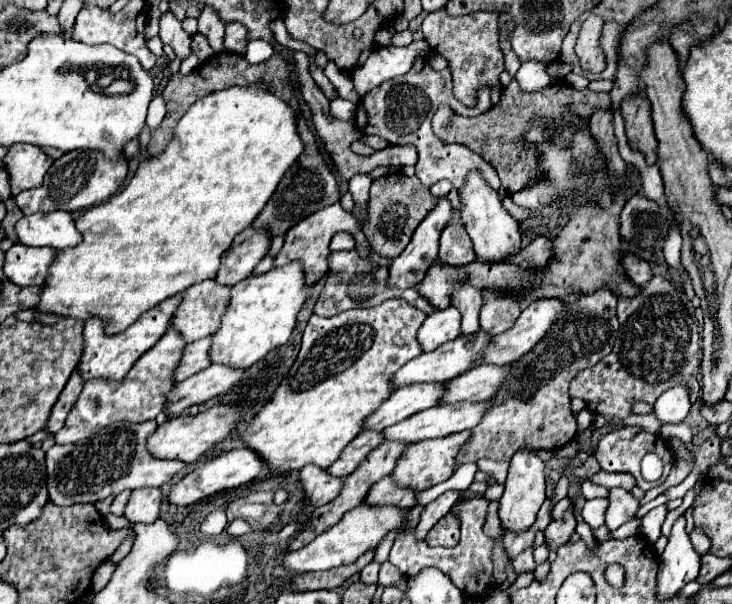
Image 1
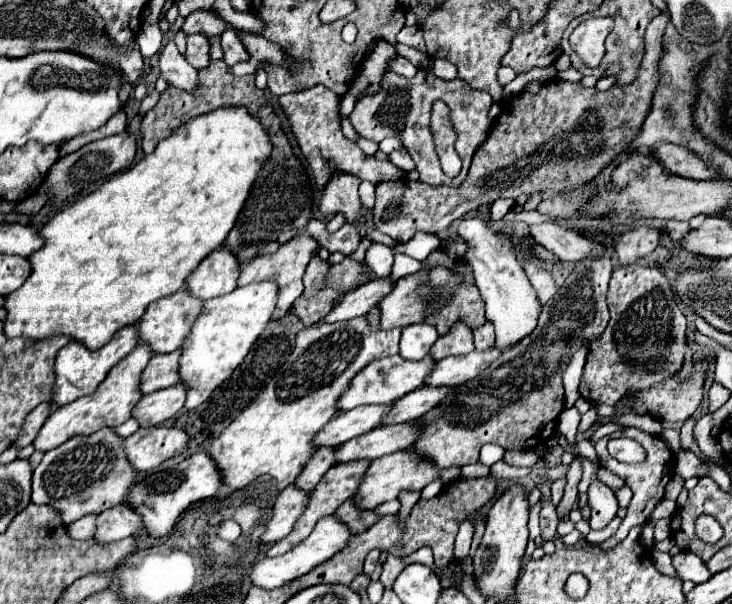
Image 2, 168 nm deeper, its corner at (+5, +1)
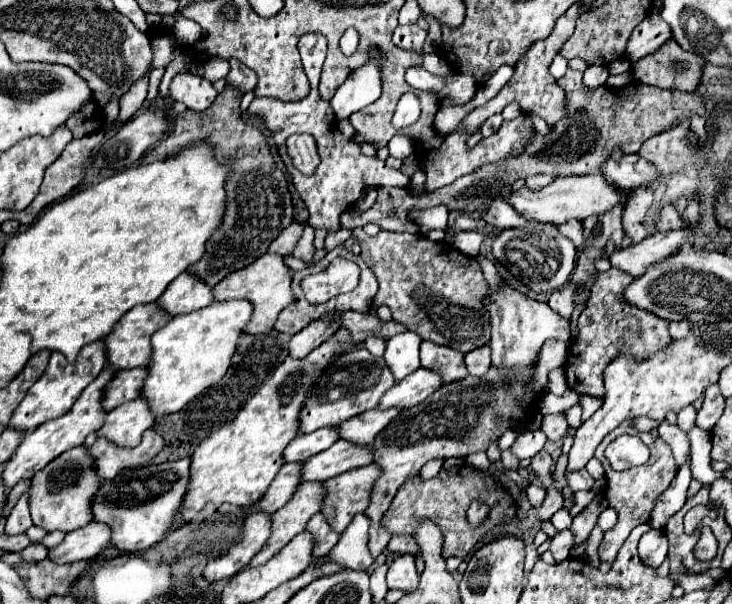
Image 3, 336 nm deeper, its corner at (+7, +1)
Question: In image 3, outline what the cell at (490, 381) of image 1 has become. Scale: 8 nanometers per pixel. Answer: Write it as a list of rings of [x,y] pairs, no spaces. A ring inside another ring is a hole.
[[[372,409],[364,411],[364,415],[356,415],[348,419],[348,423],[340,423],[338,437],[344,441],[350,441],[354,445],[370,445],[372,439],[400,413],[400,409]]]

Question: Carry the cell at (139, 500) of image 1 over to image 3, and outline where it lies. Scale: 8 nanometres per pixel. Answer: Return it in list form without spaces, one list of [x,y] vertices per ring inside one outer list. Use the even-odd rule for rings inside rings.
[[[90,521],[86,527],[68,533],[62,543],[48,549],[48,559],[58,565],[92,559],[108,545],[108,535],[108,527]]]

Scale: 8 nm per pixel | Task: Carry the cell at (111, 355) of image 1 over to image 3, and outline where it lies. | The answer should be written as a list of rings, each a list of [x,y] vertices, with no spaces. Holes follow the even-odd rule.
[[[94,341],[94,343],[86,345],[78,353],[78,357],[72,365],[64,359],[64,355],[52,353],[44,375],[30,387],[30,391],[26,393],[22,403],[16,407],[16,411],[14,411],[14,415],[8,423],[8,429],[32,431],[32,429],[40,427],[42,423],[46,423],[50,419],[58,419],[64,413],[68,413],[72,409],[72,405],[76,403],[76,399],[80,397],[80,393],[100,375],[104,365],[106,365],[106,351],[104,351],[104,345],[100,341]]]

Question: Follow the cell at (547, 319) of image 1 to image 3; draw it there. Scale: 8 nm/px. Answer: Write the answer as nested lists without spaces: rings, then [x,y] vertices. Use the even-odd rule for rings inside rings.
[[[420,367],[412,375],[408,375],[406,379],[402,379],[394,387],[390,387],[382,395],[378,409],[390,409],[390,407],[398,407],[398,409],[406,407],[408,409],[408,407],[414,407],[416,403],[424,401],[438,387],[442,387],[440,379],[436,379],[436,375],[432,375],[432,371],[424,371]]]

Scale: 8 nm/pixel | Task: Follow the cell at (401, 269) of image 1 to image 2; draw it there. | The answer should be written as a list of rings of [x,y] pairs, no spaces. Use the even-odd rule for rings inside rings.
[[[392,275],[380,279],[372,279],[370,283],[360,285],[356,291],[348,293],[346,299],[342,299],[342,303],[338,307],[334,307],[322,321],[342,321],[342,319],[352,319],[352,317],[360,317],[366,315],[370,307],[378,305],[382,301],[382,297],[386,297],[394,287]]]

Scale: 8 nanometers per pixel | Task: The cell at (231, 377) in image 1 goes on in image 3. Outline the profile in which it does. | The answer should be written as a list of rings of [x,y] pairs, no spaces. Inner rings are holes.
[[[134,399],[110,411],[96,435],[106,437],[118,447],[136,447],[140,443],[140,435],[150,429],[154,421],[156,419],[148,411],[144,399]]]

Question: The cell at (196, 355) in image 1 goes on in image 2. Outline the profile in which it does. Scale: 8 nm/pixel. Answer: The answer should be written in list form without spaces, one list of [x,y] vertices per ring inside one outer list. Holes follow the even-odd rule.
[[[176,349],[172,353],[158,353],[154,355],[154,359],[150,359],[140,383],[144,395],[158,389],[166,389],[180,381],[180,355],[182,349]]]

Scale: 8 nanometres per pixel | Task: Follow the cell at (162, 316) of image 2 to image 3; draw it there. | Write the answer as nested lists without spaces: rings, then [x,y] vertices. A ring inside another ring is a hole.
[[[156,303],[136,305],[134,309],[130,309],[112,327],[112,331],[102,339],[104,341],[104,349],[106,349],[106,365],[112,367],[114,371],[144,367],[148,363],[148,355],[152,353],[150,351],[150,337],[152,337],[152,333],[158,331],[160,327],[164,327],[168,321],[170,321],[170,317],[164,315],[164,311],[160,311]]]

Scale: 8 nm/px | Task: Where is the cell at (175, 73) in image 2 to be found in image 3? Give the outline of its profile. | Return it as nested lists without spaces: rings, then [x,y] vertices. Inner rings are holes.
[[[182,73],[182,75],[174,77],[174,81],[170,85],[170,97],[174,101],[184,103],[188,109],[200,113],[200,111],[206,111],[214,103],[216,89],[204,77],[198,77],[192,73]]]

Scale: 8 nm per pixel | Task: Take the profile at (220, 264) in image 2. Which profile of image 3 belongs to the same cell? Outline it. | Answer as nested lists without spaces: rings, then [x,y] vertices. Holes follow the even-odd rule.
[[[188,273],[178,275],[178,279],[172,285],[168,285],[168,289],[156,301],[156,305],[172,317],[204,309],[210,303],[212,289],[200,287],[200,283],[192,283],[192,279],[188,279]]]

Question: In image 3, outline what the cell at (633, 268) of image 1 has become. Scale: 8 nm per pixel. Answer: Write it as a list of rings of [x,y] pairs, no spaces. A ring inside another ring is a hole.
[[[496,197],[488,209],[486,209],[486,215],[482,217],[486,219],[488,225],[494,225],[498,229],[504,229],[504,227],[518,227],[518,225],[524,225],[528,223],[526,219],[520,219],[520,215],[516,215],[512,211],[512,207],[508,207],[506,201],[502,201],[500,197]]]

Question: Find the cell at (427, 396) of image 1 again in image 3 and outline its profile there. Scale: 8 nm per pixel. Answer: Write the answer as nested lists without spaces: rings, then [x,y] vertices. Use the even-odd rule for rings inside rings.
[[[324,427],[308,435],[296,435],[284,449],[284,463],[302,463],[338,441],[336,427]]]

